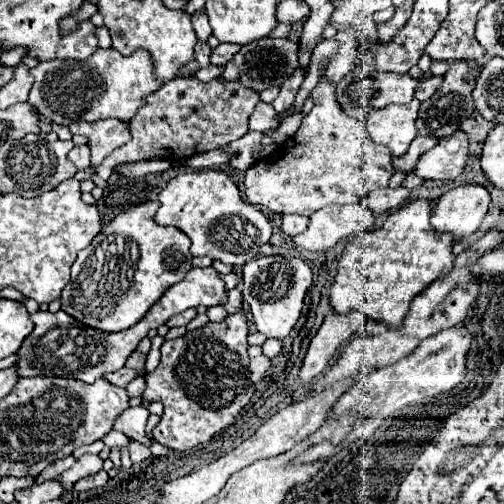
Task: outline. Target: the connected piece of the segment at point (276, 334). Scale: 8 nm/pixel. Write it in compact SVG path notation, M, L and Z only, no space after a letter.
M257 256L243 266L243 298L251 306L255 326L267 338L283 340L299 320L305 294L313 284L311 268L295 256Z

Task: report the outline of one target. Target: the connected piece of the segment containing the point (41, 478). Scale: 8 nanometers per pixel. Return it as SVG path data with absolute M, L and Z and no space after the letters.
M67 456L67 458L61 458L61 460L57 460L57 462L49 464L49 466L47 466L39 476L37 476L37 484L39 484L39 482L47 482L47 480L53 480L53 478L61 476L69 466L73 466L73 462L75 462L75 458L73 458L73 456Z

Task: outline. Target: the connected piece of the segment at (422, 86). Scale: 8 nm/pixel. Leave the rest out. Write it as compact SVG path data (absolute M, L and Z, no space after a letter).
M429 76L427 80L419 82L419 84L417 84L415 98L417 98L419 102L423 102L423 100L429 100L429 98L431 98L431 96L437 92L437 88L441 86L441 82L443 82L443 78L441 78L441 76Z

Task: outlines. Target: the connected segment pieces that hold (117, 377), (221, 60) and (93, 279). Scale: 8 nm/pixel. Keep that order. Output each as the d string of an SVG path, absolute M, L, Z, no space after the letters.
M121 368L119 372L111 372L109 376L105 376L107 382L111 382L111 384L115 384L119 388L125 388L133 378L135 378L135 372L129 370L129 368Z
M219 44L219 46L213 50L213 54L211 54L211 64L225 66L239 50L241 50L239 44Z
M155 200L119 214L93 238L93 242L87 248L79 252L71 268L71 280L61 294L63 312L73 316L83 326L97 328L101 332L121 332L137 324L169 286L185 278L185 274L191 270L191 252L189 252L191 242L183 232L179 232L179 228L155 224L153 216L157 210L159 202Z

